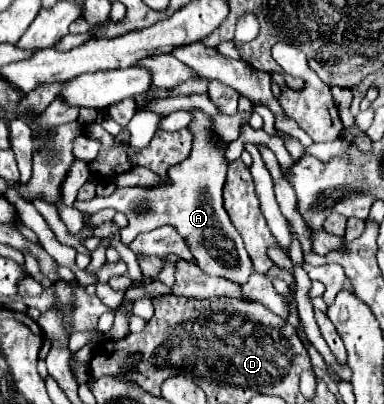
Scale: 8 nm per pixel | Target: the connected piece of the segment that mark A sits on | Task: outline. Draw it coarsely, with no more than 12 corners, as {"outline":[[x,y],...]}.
{"outline":[[199,108],[191,154],[151,188],[75,208],[123,212],[123,244],[173,226],[203,272],[245,284],[253,262],[221,198],[227,144]]}

